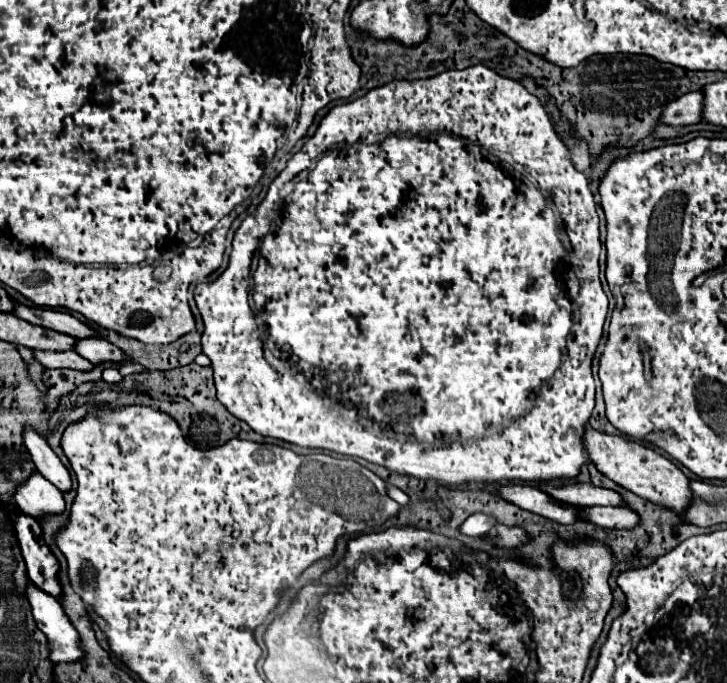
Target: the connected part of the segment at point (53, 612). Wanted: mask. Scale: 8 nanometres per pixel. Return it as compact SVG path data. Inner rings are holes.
M28 584L26 592L34 620L38 628L46 634L48 646L50 646L50 660L54 664L58 662L76 662L84 658L84 650L80 648L80 634L64 614L58 600L36 588L34 584Z

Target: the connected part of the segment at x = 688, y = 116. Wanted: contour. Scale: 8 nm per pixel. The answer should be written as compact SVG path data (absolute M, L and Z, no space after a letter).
M702 92L684 94L664 108L664 112L660 114L660 122L668 126L696 124L702 116L702 102L704 102Z

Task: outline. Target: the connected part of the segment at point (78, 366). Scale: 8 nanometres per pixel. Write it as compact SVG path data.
M34 352L34 354L36 354L36 360L48 370L50 368L70 368L78 372L90 372L94 368L94 364L90 364L76 352Z

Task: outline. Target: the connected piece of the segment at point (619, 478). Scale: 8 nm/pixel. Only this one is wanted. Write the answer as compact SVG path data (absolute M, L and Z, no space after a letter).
M586 426L584 430L584 454L588 460L598 468L600 474L614 480L616 484L624 486L626 490L666 506L668 510L680 514L692 500L692 492L688 486L688 478L682 474L680 468L676 468L668 458L656 454L652 448L646 448L638 442L626 440L622 436L610 436L600 430L594 430Z

